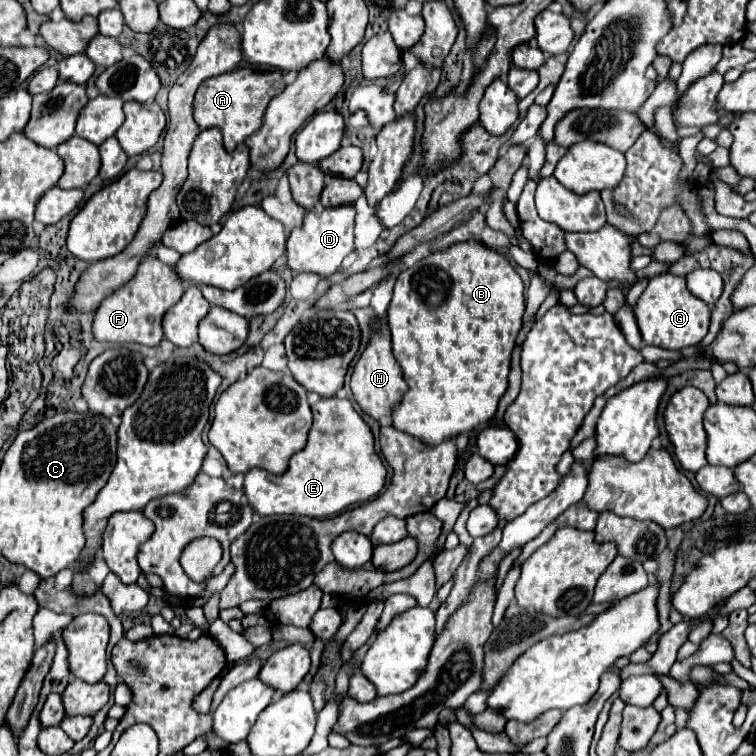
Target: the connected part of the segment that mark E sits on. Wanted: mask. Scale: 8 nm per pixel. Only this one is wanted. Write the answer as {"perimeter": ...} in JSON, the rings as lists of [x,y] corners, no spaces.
{"perimeter":[[[320,398],[312,406],[312,412],[314,424],[308,434],[308,444],[290,458],[290,468],[284,474],[276,476],[262,468],[252,468],[244,474],[244,494],[256,514],[328,518],[352,504],[372,500],[382,490],[386,468],[374,450],[370,426],[354,410],[352,402],[346,398]]]}

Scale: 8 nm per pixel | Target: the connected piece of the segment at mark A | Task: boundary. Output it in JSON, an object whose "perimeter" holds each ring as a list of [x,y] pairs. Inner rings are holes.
{"perimeter":[[[252,66],[234,68],[228,74],[212,76],[200,84],[194,98],[194,120],[204,128],[218,128],[224,136],[224,148],[232,152],[248,136],[260,130],[264,122],[264,112],[268,102],[286,88],[282,72],[278,70],[258,70]]]}

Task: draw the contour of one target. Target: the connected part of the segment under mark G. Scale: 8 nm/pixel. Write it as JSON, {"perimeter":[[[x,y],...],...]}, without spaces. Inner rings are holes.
{"perimeter":[[[662,272],[648,280],[648,286],[638,298],[638,304],[634,308],[634,316],[644,344],[652,344],[668,350],[682,350],[700,344],[710,324],[708,304],[690,294],[690,290],[686,288],[686,278],[670,272]]]}

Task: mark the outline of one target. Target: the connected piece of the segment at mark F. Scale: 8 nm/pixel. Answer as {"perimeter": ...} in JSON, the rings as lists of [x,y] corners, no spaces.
{"perimeter":[[[148,256],[142,260],[136,276],[98,306],[94,316],[94,338],[112,344],[158,346],[164,338],[162,316],[170,306],[174,306],[174,302],[180,300],[182,294],[184,286],[176,272],[172,272],[172,266],[166,266],[158,258]]]}

